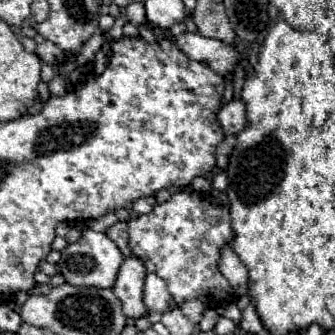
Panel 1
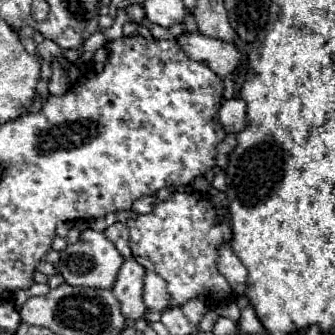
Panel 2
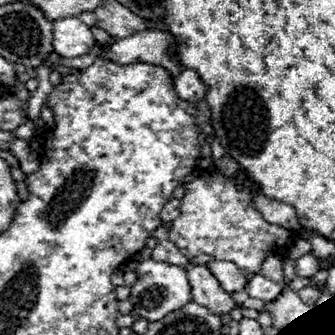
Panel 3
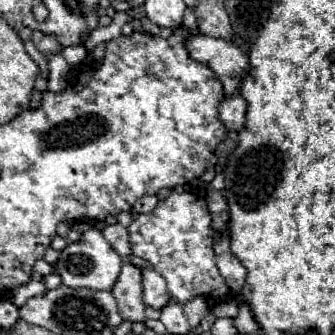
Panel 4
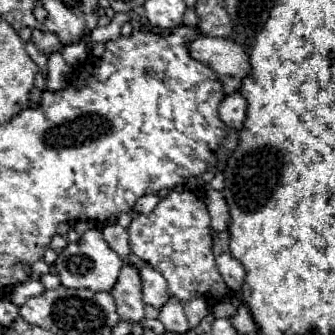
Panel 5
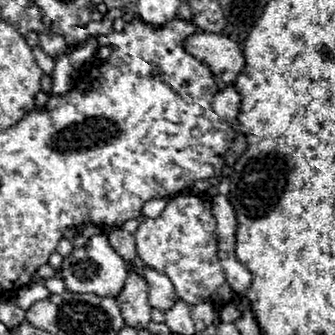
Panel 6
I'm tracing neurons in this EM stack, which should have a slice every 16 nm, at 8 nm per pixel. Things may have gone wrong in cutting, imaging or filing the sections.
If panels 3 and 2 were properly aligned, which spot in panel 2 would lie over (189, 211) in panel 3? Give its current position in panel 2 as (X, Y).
(160, 215)

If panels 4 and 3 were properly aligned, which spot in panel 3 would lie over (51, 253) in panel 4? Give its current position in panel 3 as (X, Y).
(122, 305)

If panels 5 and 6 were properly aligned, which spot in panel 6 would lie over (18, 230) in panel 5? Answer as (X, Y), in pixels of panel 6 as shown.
(25, 235)

